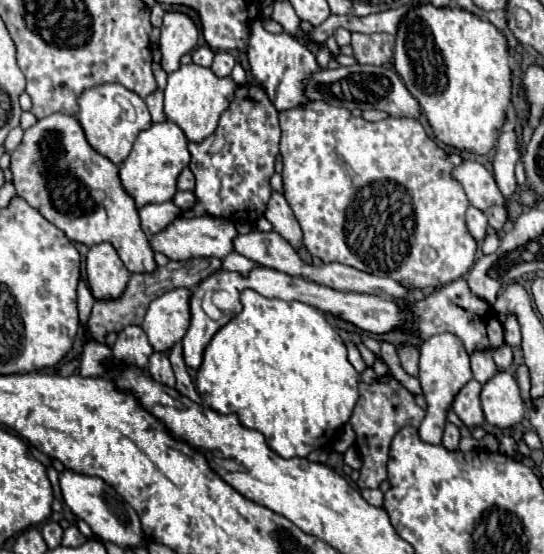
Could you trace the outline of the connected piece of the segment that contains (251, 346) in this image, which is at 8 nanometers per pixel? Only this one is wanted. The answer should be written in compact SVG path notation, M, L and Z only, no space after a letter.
M244 290L240 294L240 302L242 302L242 312L236 314L226 326L222 326L214 338L210 340L206 352L204 352L204 362L198 370L196 376L196 388L204 400L206 406L210 406L214 412L218 414L236 414L240 424L252 430L258 430L264 434L266 444L282 458L306 458L312 450L322 448L324 444L330 442L330 438L334 436L334 432L338 428L342 428L348 420L350 414L358 402L358 372L354 370L354 366L348 362L346 358L346 346L342 342L342 338L338 336L338 332L330 326L330 322L324 318L322 312L316 312L316 308L304 304L304 302L286 302L286 300L276 300L276 298L264 298L262 294L254 292L254 290Z

